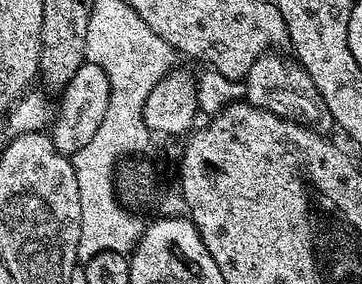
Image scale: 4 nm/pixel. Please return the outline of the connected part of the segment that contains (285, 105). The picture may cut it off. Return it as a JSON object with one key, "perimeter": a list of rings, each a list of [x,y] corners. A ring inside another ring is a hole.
{"perimeter":[[[268,52],[250,67],[249,74],[243,79],[244,99],[254,108],[284,116],[295,124],[305,125],[322,133],[323,128],[332,129],[335,125],[321,92],[317,90],[308,72],[292,59],[285,59],[281,54]]]}

